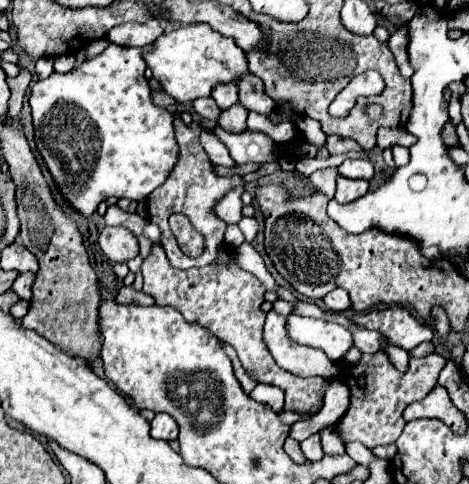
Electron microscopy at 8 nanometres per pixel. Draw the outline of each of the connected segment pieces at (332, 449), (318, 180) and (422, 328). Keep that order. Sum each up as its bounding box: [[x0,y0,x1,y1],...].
[[319,425,345,455],[309,168,337,198],[353,306,433,350]]

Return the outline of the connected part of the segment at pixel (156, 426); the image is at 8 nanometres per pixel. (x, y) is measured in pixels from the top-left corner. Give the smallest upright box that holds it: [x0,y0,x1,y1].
[151,414,179,440]

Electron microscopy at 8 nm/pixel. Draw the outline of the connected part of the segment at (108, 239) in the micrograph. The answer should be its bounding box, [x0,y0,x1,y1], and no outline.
[99,226,139,262]

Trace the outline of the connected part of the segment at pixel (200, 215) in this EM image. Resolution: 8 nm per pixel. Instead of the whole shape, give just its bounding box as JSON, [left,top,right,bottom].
[147,116,241,268]

